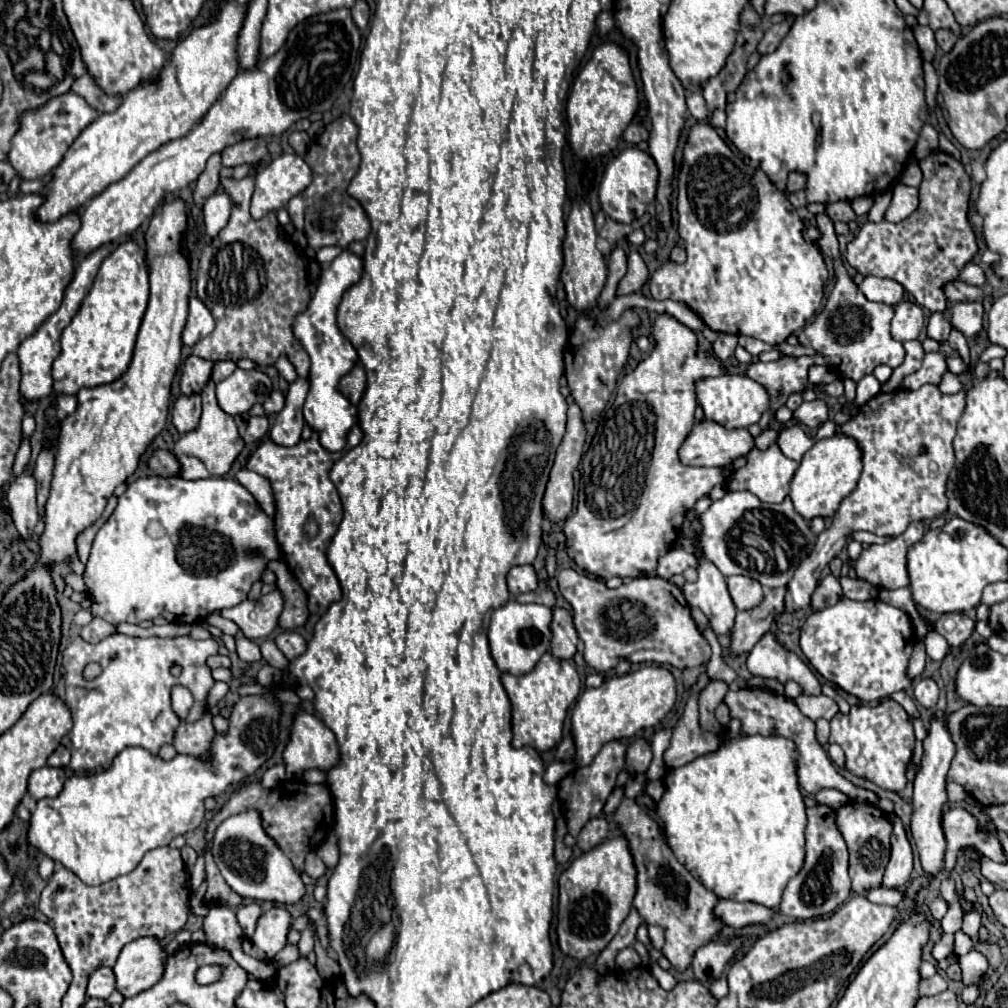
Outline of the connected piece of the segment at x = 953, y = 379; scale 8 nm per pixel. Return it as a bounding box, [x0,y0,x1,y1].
[941,371,963,393]

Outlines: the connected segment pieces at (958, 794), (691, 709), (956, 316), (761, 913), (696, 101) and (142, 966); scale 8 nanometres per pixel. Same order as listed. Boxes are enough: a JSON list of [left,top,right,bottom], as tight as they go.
[[947,783,967,803],[663,673,719,769],[951,301,983,339],[715,899,775,929],[687,93,709,121],[113,937,167,997]]

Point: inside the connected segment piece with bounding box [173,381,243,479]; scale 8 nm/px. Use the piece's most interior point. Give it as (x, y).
(209, 450)

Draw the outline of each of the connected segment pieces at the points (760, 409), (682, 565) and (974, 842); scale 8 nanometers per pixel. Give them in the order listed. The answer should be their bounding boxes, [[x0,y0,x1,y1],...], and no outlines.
[[697,375,769,429],[657,547,697,579],[943,807,1007,871]]

